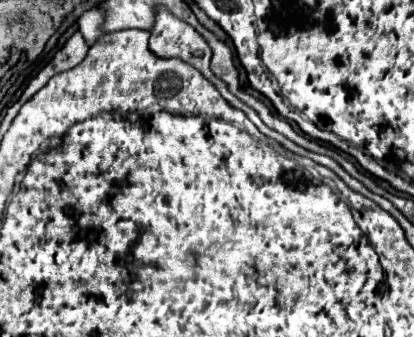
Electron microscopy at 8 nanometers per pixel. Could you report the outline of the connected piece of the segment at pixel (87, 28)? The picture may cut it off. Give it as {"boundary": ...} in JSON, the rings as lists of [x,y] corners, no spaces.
{"boundary":[[[88,10],[80,16],[78,20],[78,26],[80,26],[80,32],[84,34],[84,38],[88,40],[88,44],[94,44],[98,38],[100,38],[100,24],[102,24],[102,12],[100,10]]]}

